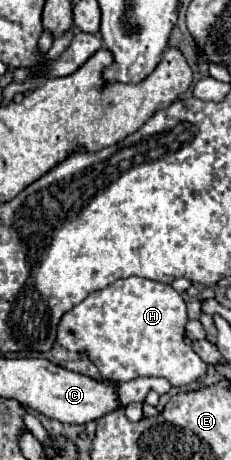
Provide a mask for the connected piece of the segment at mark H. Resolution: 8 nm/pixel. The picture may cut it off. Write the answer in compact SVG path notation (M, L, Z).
M128 277L90 293L80 305L68 311L58 325L58 345L74 353L86 353L102 379L122 383L138 375L164 377L172 387L182 387L196 383L208 371L208 365L184 343L186 323L186 303L172 285Z

